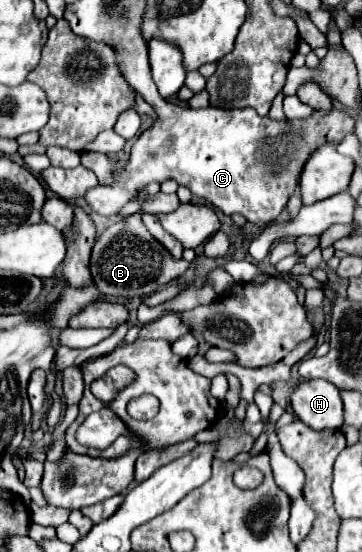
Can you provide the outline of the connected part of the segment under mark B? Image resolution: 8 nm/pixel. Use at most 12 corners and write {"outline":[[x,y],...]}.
{"outline":[[140,214],[106,228],[90,272],[106,296],[162,290],[176,262]]}

